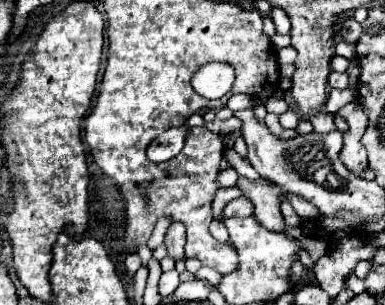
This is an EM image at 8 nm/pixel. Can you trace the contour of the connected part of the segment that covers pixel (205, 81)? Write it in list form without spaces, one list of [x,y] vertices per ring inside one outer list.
[[[210,62],[204,64],[198,72],[194,72],[192,76],[192,88],[212,100],[212,98],[222,98],[224,94],[230,92],[232,84],[234,84],[234,69],[227,63]]]

